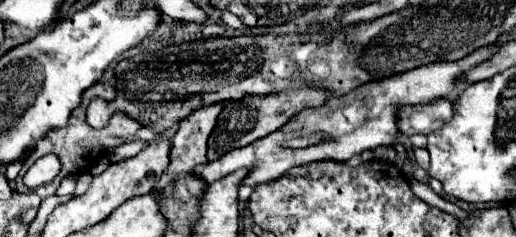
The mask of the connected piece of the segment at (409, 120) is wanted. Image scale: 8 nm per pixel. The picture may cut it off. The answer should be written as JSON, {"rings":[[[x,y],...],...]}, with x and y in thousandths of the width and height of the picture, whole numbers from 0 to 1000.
{"rings":[[[847,418],[847,435],[828,435],[824,451],[777,451],[769,553],[789,578],[804,561],[831,570],[874,511],[874,451],[870,418]]]}

